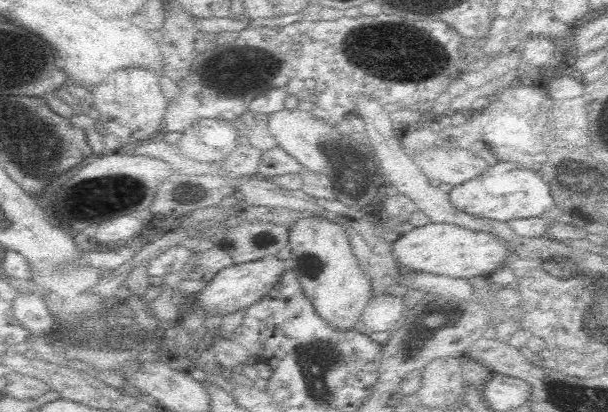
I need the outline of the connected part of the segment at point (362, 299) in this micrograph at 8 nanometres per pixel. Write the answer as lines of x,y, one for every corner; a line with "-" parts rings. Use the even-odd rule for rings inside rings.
323,215
298,220
290,229
285,263
297,274
300,286
315,309
331,329
347,331
360,328
367,303
372,299
370,277
352,252
349,236
341,226

